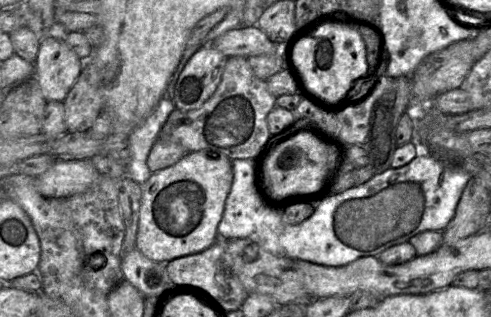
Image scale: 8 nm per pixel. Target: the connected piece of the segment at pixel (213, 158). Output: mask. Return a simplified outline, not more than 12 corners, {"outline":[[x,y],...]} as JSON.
{"outline":[[189,152],[141,185],[136,249],[169,262],[217,241],[232,160]]}

